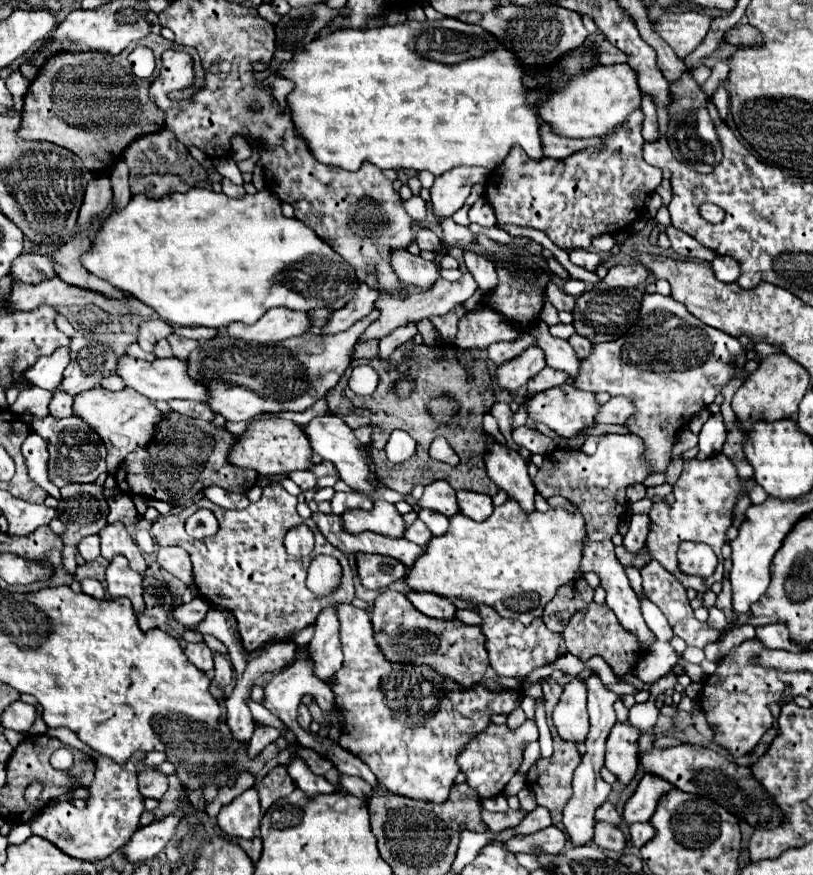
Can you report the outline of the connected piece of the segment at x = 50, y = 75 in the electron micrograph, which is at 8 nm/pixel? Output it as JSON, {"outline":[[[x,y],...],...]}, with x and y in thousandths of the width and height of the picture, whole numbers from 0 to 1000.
{"outline":[[[159,55],[144,64],[132,59],[73,59],[65,62],[46,85],[43,94],[38,94],[31,107],[31,121],[26,133],[23,158],[28,160],[58,160],[63,165],[73,165],[90,176],[95,176],[105,190],[114,197],[134,194],[141,190],[144,181],[151,171],[176,153],[188,153],[200,149],[200,128],[183,114],[183,91],[171,91],[159,80]]]}

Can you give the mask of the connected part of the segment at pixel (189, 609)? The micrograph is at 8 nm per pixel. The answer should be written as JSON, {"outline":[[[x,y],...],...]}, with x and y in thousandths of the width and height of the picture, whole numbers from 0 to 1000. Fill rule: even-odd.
{"outline":[[[240,683],[232,690],[223,690],[218,695],[218,704],[213,706],[225,715],[240,715],[252,706],[255,697],[257,697],[257,690],[250,688],[250,683]]]}

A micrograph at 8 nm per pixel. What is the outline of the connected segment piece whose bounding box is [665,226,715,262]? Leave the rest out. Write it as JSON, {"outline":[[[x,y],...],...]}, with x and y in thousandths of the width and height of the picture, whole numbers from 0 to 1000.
{"outline":[[[820,258],[818,267],[825,274],[825,286],[840,295],[857,295],[865,299],[875,299],[879,295],[879,288],[870,286],[867,281],[855,277],[855,272],[850,272],[847,267],[843,267],[828,258]]]}

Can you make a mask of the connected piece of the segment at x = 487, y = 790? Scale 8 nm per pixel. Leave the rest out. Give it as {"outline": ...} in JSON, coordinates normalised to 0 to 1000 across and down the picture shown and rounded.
{"outline":[[[648,823],[643,830],[638,830],[636,834],[626,834],[624,830],[611,830],[604,827],[592,834],[565,862],[565,875],[567,882],[572,885],[572,894],[589,907],[589,914],[599,914],[606,912],[611,907],[616,907],[624,898],[624,894],[631,889],[631,885],[638,880],[641,875],[641,866],[643,866],[643,853],[661,846],[663,843],[663,834],[661,827],[656,823]]]}

